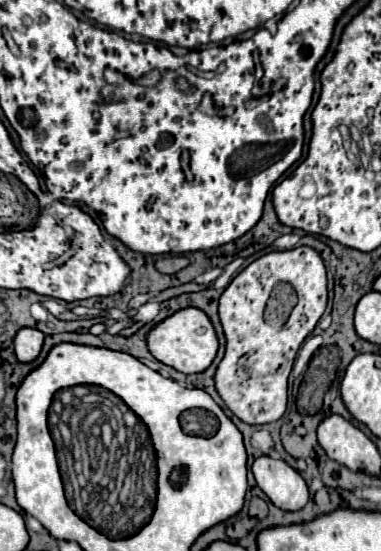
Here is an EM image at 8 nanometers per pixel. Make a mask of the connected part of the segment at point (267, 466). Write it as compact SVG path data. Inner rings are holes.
M263 455L253 462L251 471L257 485L275 507L283 511L299 511L309 501L307 483L285 461Z

